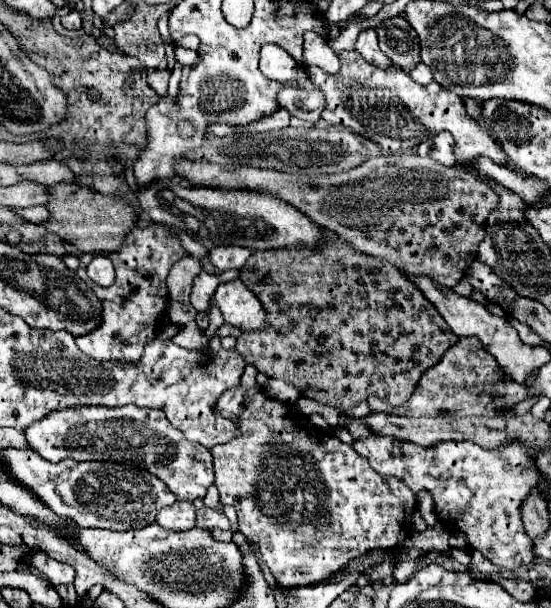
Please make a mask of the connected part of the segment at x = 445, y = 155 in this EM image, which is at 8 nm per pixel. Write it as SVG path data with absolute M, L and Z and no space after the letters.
M447 131L435 135L435 139L423 141L417 149L417 155L429 157L439 161L445 167L455 167L455 155L453 155L453 139L447 135Z

